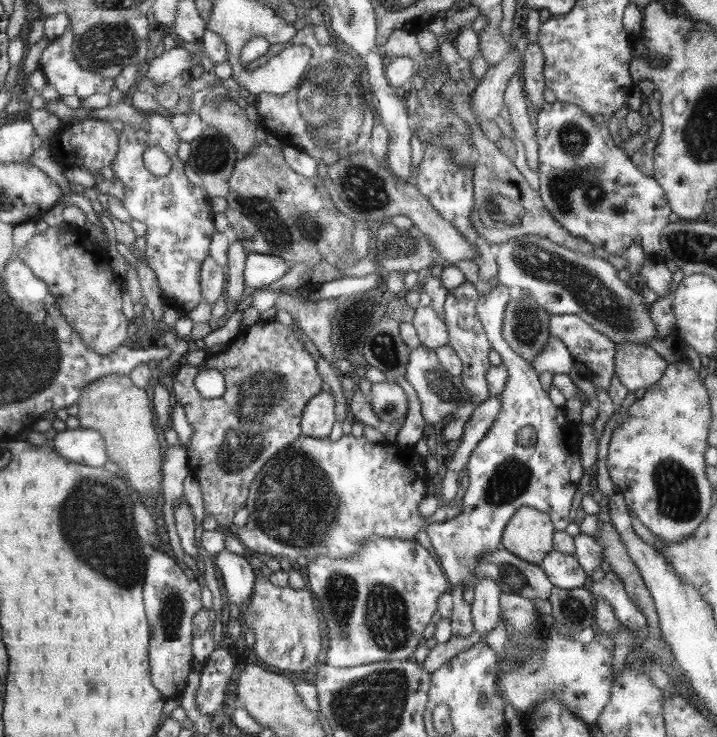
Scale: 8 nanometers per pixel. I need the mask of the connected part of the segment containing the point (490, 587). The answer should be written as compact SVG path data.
M480 578L474 588L474 603L471 604L472 623L480 635L479 642L485 642L486 637L494 630L501 620L500 596L501 589L492 578Z

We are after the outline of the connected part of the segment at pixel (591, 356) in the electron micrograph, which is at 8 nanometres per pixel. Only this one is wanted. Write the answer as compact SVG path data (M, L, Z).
M551 315L550 316L550 340L557 338L564 343L576 368L586 375L595 387L602 387L608 390L611 386L612 376L615 373L614 354L616 354L616 343L612 342L608 336L598 332L593 326L584 322L578 315Z

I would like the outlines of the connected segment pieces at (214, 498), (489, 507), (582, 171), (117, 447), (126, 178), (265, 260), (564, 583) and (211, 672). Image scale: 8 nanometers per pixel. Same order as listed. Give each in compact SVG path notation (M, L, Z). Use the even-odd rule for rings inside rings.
M261 320L246 327L229 343L226 350L211 354L204 364L193 367L181 363L169 380L170 392L174 392L176 401L182 404L187 420L194 429L187 446L190 473L200 484L206 514L216 518L220 529L228 531L233 526L234 514L246 506L252 483L263 470L264 464L298 439L303 430L303 412L322 388L318 364L312 360L308 348L302 346L296 335L300 335L301 339L300 326L296 322L286 328L280 326L278 320ZM206 369L216 369L224 375L226 388L221 398L210 401L202 398L196 390L195 376Z
M500 283L492 284L491 287L488 294L480 294L476 305L476 314L484 326L492 349L500 354L501 363L506 364L506 370L508 370L508 382L501 392L502 407L500 407L500 412L490 430L478 442L468 459L465 474L469 476L469 486L466 488L460 513L451 520L430 523L427 530L432 548L436 551L436 556L439 556L440 564L443 565L444 572L447 572L448 579L452 581L454 588L456 585L463 586L466 576L470 576L472 573L472 563L476 563L476 560L480 559L482 555L502 546L507 523L511 522L512 516L520 510L520 507L532 507L547 512L551 516L552 523L555 524L555 530L566 530L568 524L571 523L569 516L574 495L576 495L576 490L580 489L578 486L584 474L582 457L578 448L579 425L574 425L567 419L566 412L562 412L562 407L556 408L550 402L548 392L544 392L540 386L536 369L527 360L516 354L504 340L503 318L508 301L511 299L510 289ZM524 426L532 426L536 429L537 442L532 447L525 448L518 444L517 432Z
M555 101L553 103L545 103L538 113L538 118L536 118L536 124L538 128L536 128L536 139L539 147L539 178L540 178L540 190L539 196L541 197L542 202L544 202L544 206L546 206L546 210L574 236L574 238L580 238L580 240L588 240L588 243L591 243L597 249L604 249L604 251L608 252L614 257L624 257L625 252L628 250L632 242L638 238L638 236L646 236L644 234L644 230L646 232L650 232L650 238L654 238L654 242L658 242L660 240L660 234L663 234L664 228L668 227L668 222L670 221L671 216L671 205L669 204L669 200L667 198L667 194L664 193L663 188L659 184L655 178L650 178L650 176L644 176L632 162L630 162L630 158L622 152L622 147L618 148L618 146L614 146L614 138L612 138L612 134L610 134L610 128L607 125L596 126L594 124L594 120L588 116L588 113L584 113L583 110L579 108L578 105L567 103L564 101Z
M108 374L94 380L79 400L79 426L98 430L106 442L106 454L109 460L116 462L120 476L142 496L154 500L162 492L162 456L160 442L154 430L154 412L152 402L144 389L137 386L130 376Z
M158 110L144 112L143 116L143 126L124 123L111 169L124 188L122 205L134 220L146 224L147 246L143 255L148 267L156 273L162 298L171 306L191 311L202 303L201 265L208 257L214 234L214 216L202 187L194 186L184 174L184 166L176 156L181 141L170 120L158 114ZM150 146L159 147L170 158L172 169L167 176L158 177L147 170L143 157Z
M248 253L244 272L245 286L249 291L256 291L280 280L288 270L286 262L276 256Z
M554 550L546 556L540 566L547 572L554 587L574 589L589 586L590 578L574 555Z
M218 646L204 664L200 687L196 689L195 704L202 714L209 715L222 707L226 686L234 674L237 660L230 650Z

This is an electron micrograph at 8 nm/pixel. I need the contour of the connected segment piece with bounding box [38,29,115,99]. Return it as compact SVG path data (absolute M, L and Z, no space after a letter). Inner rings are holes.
M69 29L56 40L50 41L50 44L44 49L39 60L38 68L42 70L46 84L52 85L58 91L59 96L78 96L83 99L96 93L109 94L114 90L115 78L106 78L102 74L96 74L88 68L82 68L76 58L74 58L73 42L75 41L74 33Z

